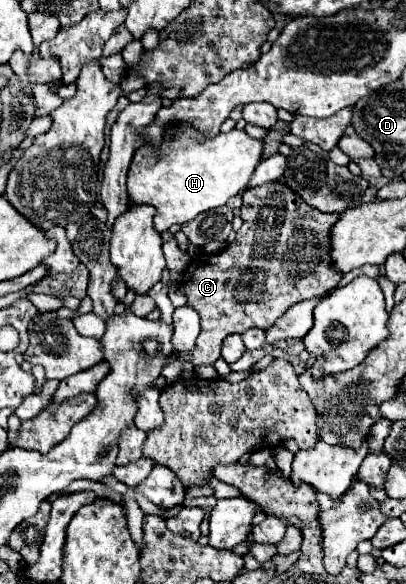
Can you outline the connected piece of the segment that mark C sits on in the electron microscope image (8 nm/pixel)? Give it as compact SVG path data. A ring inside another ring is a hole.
M263 184L243 190L241 196L243 226L237 230L235 240L215 256L195 256L183 270L181 288L187 294L187 304L199 312L201 332L193 350L175 350L167 364L173 360L191 362L193 366L213 364L221 356L221 342L225 336L243 334L249 328L267 330L295 302L325 296L341 280L341 274L329 266L329 226L333 226L337 214L313 210L285 184ZM257 256L269 256L271 268L253 268Z

